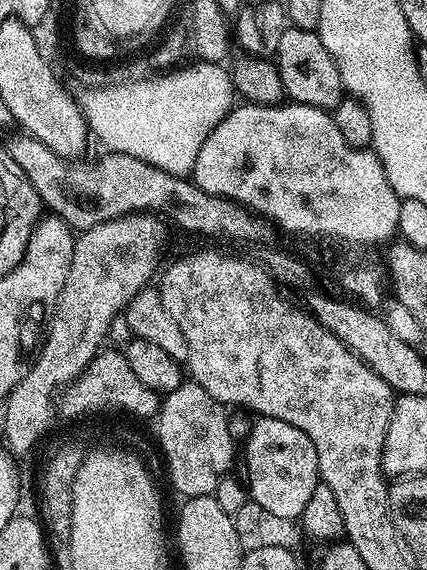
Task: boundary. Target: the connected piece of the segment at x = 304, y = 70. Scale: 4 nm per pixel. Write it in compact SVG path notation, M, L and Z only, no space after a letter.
M286 27L283 38L279 38L279 50L275 57L277 73L285 87L286 97L292 103L306 104L332 110L343 99L339 66L335 66L333 56L327 54L327 46L317 37L316 32Z

